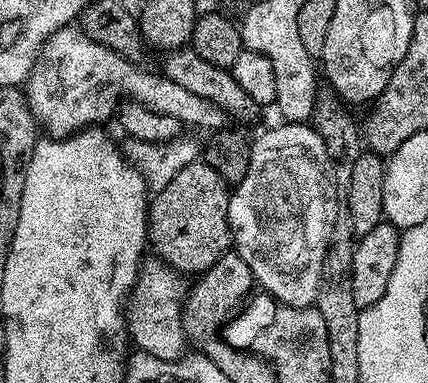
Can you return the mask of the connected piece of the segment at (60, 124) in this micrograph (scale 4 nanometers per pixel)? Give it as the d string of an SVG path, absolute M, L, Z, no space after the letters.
M70 26L45 39L23 91L34 120L53 138L72 136L74 132L100 125L100 120L109 120L112 116L114 119L124 100L142 104L159 114L171 114L171 118L179 118L182 126L194 124L204 130L216 130L230 123L230 116L215 106L215 102L196 97L191 90L178 86L163 74L152 76L137 67L141 66L87 38L80 27Z

